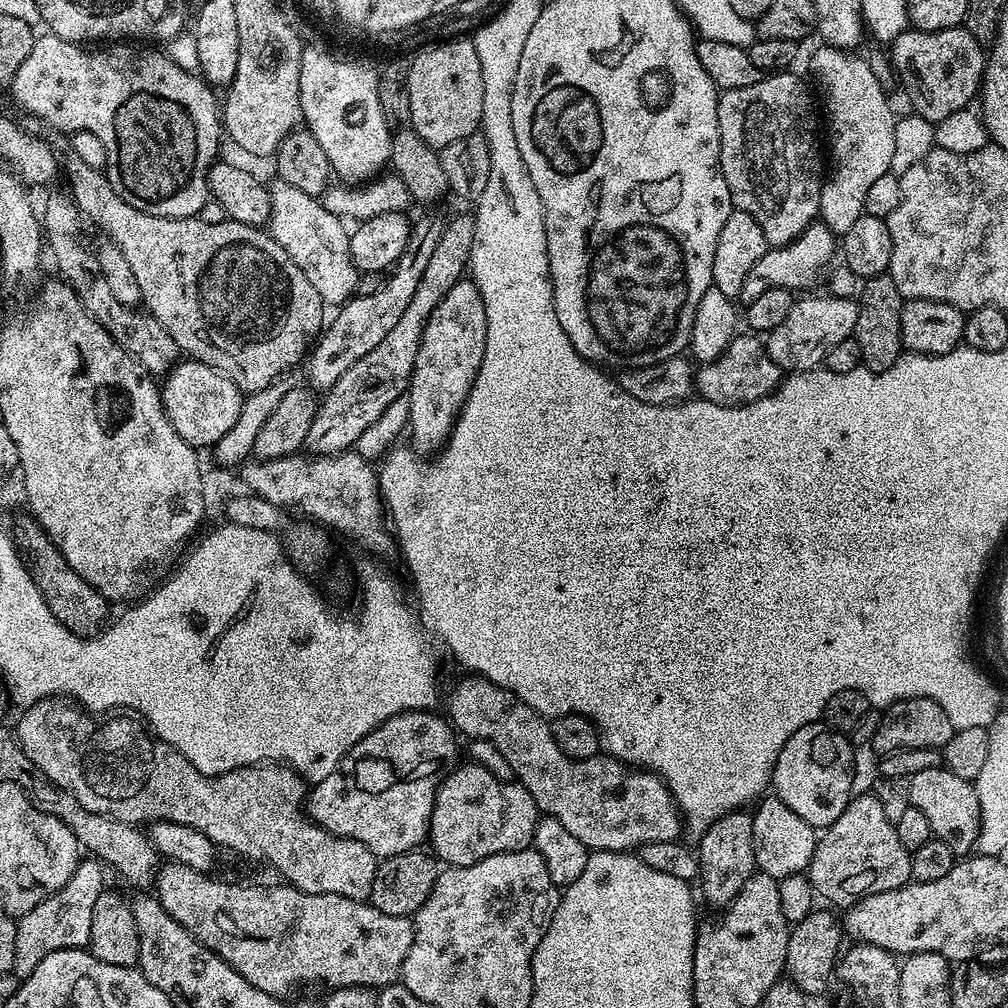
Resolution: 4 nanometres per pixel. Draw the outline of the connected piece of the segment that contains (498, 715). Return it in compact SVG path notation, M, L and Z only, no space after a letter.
M468 674L465 677L465 680L453 686L448 696L446 716L453 729L469 741L490 742L506 758L515 779L528 791L530 798L534 798L537 809L543 815L558 818L558 822L562 822L562 826L566 826L566 830L570 830L578 842L582 842L592 852L632 852L639 850L646 842L670 842L681 835L682 813L668 785L657 773L634 768L607 754L585 760L570 758L558 750L551 723L529 704L502 686L485 680L483 676Z

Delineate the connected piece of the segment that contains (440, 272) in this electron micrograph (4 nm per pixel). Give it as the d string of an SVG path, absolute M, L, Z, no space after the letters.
M475 215L456 216L445 223L442 238L438 238L438 246L434 246L434 254L426 270L422 273L422 282L418 282L418 290L414 290L414 298L410 298L410 306L402 313L402 318L390 329L390 334L365 354L334 382L334 386L323 393L322 401L314 414L314 422L310 422L310 432L306 448L314 456L333 456L339 452L349 451L359 440L359 436L372 422L378 421L383 412L401 394L407 393L412 383L414 358L418 354L418 346L422 342L424 324L434 312L434 306L442 300L446 290L460 280L465 279L472 259L474 246Z

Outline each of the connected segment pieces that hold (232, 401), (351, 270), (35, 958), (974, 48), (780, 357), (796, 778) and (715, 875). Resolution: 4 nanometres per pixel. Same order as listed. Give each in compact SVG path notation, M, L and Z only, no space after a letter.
M191 358L181 359L163 377L160 397L170 418L170 426L174 426L185 442L197 450L211 449L229 432L230 426L234 426L238 419L242 403L242 393L233 380Z
M279 178L274 182L268 188L271 194L269 235L290 254L291 260L314 285L324 303L330 306L347 303L355 295L359 272L350 258L351 233L345 221L326 210L321 199L303 193L292 183Z
M95 858L81 859L76 865L70 882L66 882L62 890L50 894L45 900L38 902L34 910L30 910L16 920L12 971L17 976L23 978L34 974L34 966L38 966L38 962L42 962L46 954L67 948L87 949L89 947L92 911L98 898L106 891L104 872L106 873L106 868L101 861Z
M963 26L937 32L905 30L892 41L890 59L899 83L908 87L911 111L933 125L954 111L968 108L981 91L986 52Z
M816 294L805 295L808 296L805 300L797 299L792 305L790 314L786 314L786 318L782 318L782 322L778 322L778 326L774 326L774 330L766 336L766 347L770 358L774 358L777 366L788 374L810 372L817 366L823 365L824 355L834 346L838 346L838 342L849 339L856 331L860 305L855 299L847 300L844 296L812 295Z
M823 722L802 726L802 730L782 746L782 754L778 754L778 762L772 771L774 795L786 802L786 806L790 806L790 810L811 828L829 828L842 810L846 810L854 795L852 751L853 745L845 733L835 732Z
M737 810L735 812L728 812L725 816L720 816L712 825L707 828L707 830L702 833L699 837L700 848L698 847L698 855L700 857L700 875L698 877L698 885L700 884L699 895L702 897L704 895L704 900L708 904L713 904L714 907L720 908L719 910L727 909L728 905L732 903L732 900L740 893L742 886L747 882L752 876L753 872L757 871L756 859L754 858L754 826L752 825L752 812L748 810Z

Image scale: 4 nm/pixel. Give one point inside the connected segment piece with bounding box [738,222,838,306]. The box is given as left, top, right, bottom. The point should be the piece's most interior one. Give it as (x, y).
(798, 264)

